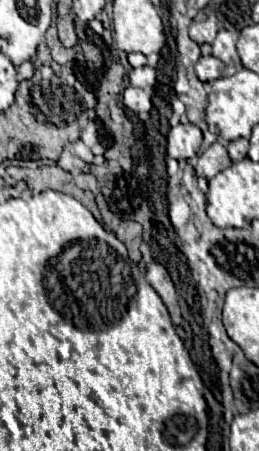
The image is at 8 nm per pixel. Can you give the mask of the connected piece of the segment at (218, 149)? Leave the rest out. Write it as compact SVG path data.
M213 143L205 153L201 153L201 157L199 157L197 165L201 167L203 175L205 175L207 179L211 179L211 177L213 177L213 175L217 175L221 169L229 167L229 165L231 165L231 159L229 159L227 149L225 149L223 145Z

